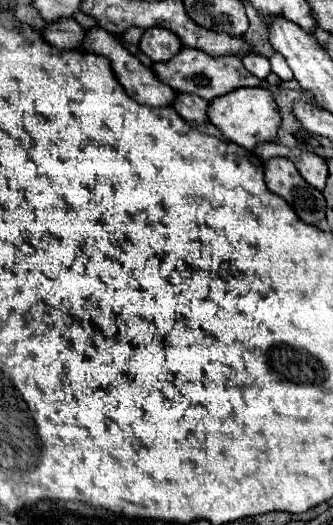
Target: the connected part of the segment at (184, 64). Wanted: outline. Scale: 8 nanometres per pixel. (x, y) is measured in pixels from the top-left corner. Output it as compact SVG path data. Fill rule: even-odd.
M183 46L181 52L177 56L173 56L171 60L153 62L151 70L163 84L171 86L175 92L191 92L191 94L197 94L197 96L205 98L207 102L213 100L213 96L227 94L227 92L231 92L235 88L257 86L259 84L259 80L255 80L255 76L251 76L251 72L247 72L243 68L239 56L211 58L205 52L195 50L195 48L187 48L187 46Z

